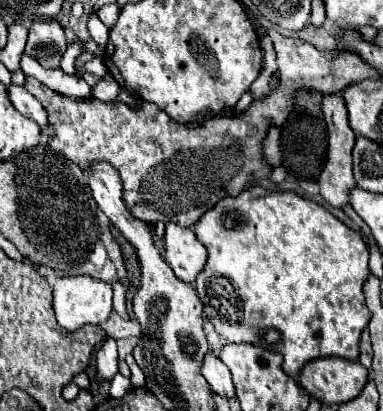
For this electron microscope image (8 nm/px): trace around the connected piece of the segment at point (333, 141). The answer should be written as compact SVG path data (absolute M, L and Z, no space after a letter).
M326 95L322 101L322 111L326 119L326 129L328 129L328 157L324 171L318 177L318 187L320 195L334 207L350 207L350 189L356 187L354 181L354 169L352 169L352 147L356 141L354 131L348 125L348 113L344 107L344 99L340 95Z

